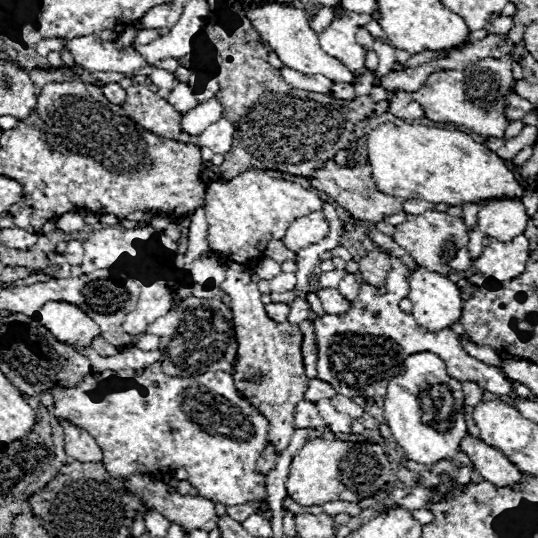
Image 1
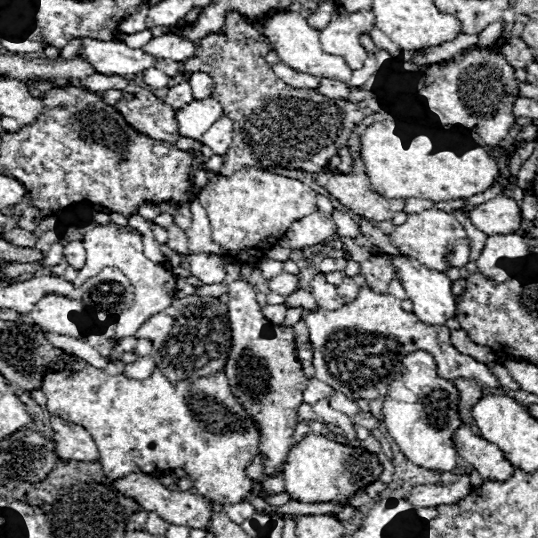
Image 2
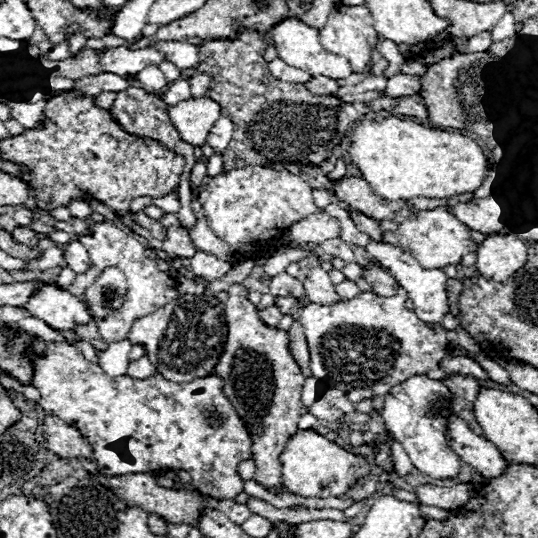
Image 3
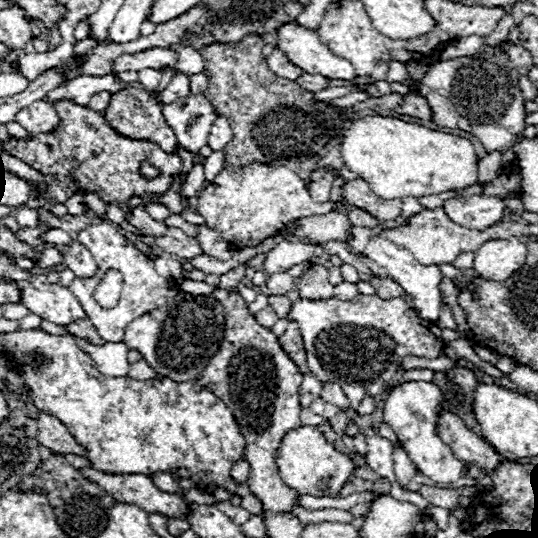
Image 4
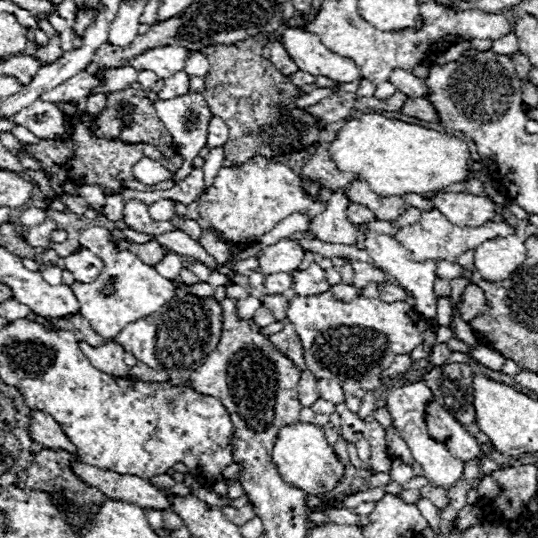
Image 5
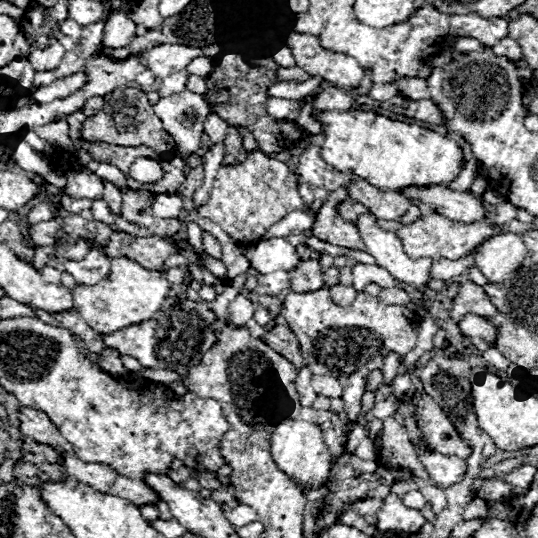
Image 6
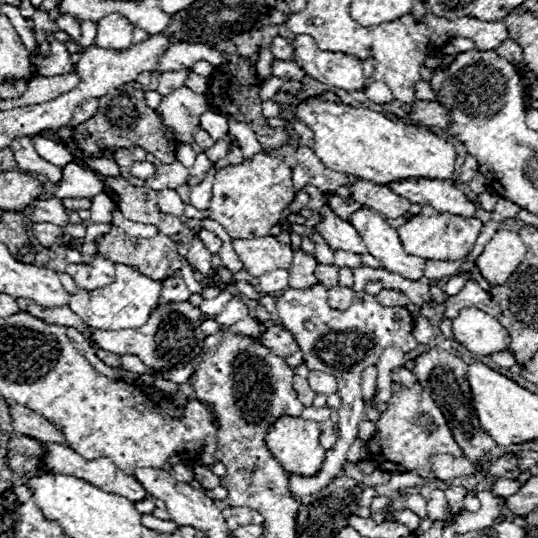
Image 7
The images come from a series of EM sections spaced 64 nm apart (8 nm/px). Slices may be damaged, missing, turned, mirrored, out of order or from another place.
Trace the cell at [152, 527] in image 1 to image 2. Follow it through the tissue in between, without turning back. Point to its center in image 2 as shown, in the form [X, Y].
[155, 525]

